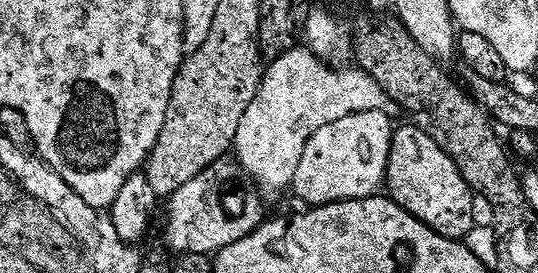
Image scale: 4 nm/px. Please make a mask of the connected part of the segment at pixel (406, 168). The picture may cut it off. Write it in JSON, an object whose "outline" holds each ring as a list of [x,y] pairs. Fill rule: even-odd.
{"outline":[[[406,124],[394,129],[385,186],[388,197],[439,236],[465,240],[472,232],[473,191],[463,180],[455,160],[451,160],[451,156],[447,156],[447,152],[443,152],[443,148],[439,148],[439,144],[435,144],[435,140],[431,140],[431,136],[418,126]]]}

